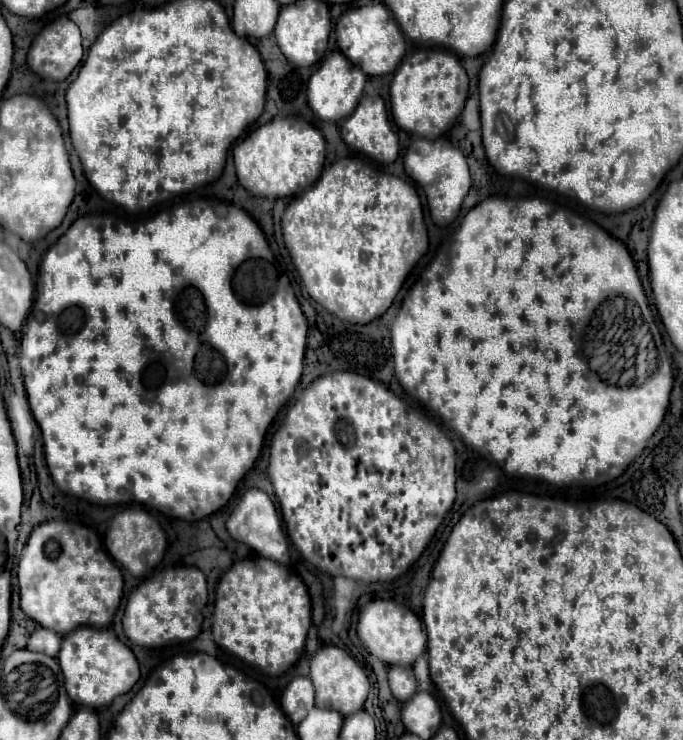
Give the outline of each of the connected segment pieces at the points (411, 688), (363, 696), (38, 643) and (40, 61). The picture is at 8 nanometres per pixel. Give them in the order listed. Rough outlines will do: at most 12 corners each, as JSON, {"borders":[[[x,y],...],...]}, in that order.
{"borders":[[[389,668],[389,686],[397,700],[417,692],[413,670]],[[324,644],[311,660],[315,706],[365,710],[365,668]],[[37,626],[27,650],[57,656],[61,636]],[[67,16],[39,32],[27,54],[33,72],[65,80],[83,58]]]}

